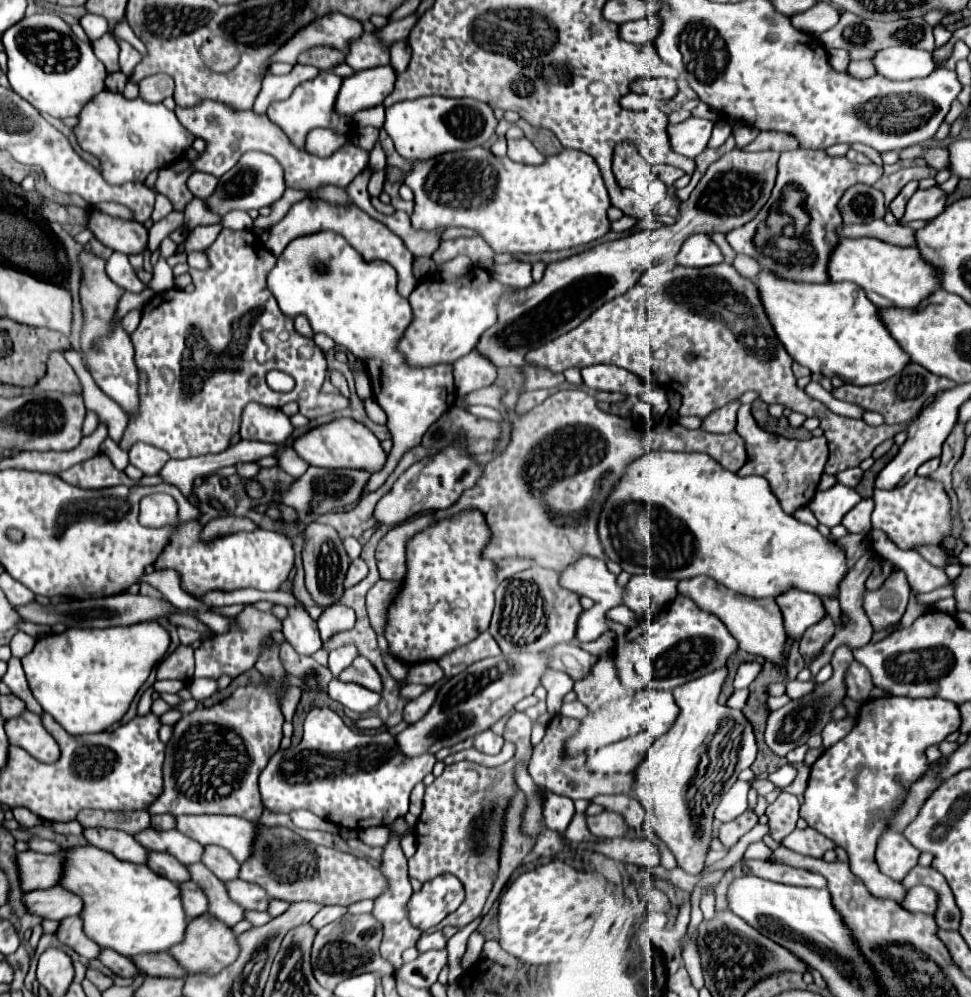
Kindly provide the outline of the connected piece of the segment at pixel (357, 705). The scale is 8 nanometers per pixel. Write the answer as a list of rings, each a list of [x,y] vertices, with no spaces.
[[[331,679],[327,693],[331,699],[339,701],[341,705],[355,713],[367,713],[381,701],[379,693],[373,693],[357,683],[343,683],[339,679]]]

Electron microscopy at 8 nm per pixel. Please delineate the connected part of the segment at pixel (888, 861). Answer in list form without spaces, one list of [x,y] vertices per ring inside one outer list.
[[[883,833],[877,841],[877,865],[887,877],[901,881],[919,859],[919,851],[901,833]]]

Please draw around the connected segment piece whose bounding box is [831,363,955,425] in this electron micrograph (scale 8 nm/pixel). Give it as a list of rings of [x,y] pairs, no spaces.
[[[909,363],[899,375],[877,383],[877,385],[867,385],[867,387],[857,387],[857,385],[843,385],[839,389],[833,389],[833,397],[839,401],[847,401],[847,403],[855,403],[859,407],[863,407],[865,411],[875,411],[881,413],[885,417],[885,423],[895,425],[895,423],[907,423],[913,417],[917,417],[925,405],[925,401],[929,397],[935,397],[947,389],[953,389],[955,383],[945,379],[945,377],[937,377],[933,373],[929,373],[927,369],[923,369],[917,363]]]

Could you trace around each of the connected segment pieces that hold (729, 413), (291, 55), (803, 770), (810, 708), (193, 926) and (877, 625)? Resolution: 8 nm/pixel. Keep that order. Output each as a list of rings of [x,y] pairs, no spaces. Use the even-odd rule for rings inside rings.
[[[739,399],[731,401],[729,405],[709,413],[709,417],[703,419],[703,429],[709,431],[709,433],[731,433],[735,431],[735,413],[739,409]]]
[[[329,13],[305,29],[301,29],[291,41],[287,41],[271,59],[297,65],[297,57],[311,47],[335,47],[347,53],[349,43],[363,35],[363,25],[351,17],[345,17],[341,13]]]
[[[804,762],[801,763],[792,763],[792,765],[797,769],[797,777],[791,785],[783,788],[784,792],[793,793],[794,795],[801,798],[807,788],[809,776],[810,776],[810,767]]]
[[[840,646],[831,659],[833,665],[833,675],[831,679],[827,679],[825,683],[815,683],[815,689],[807,695],[803,695],[801,699],[791,699],[785,707],[773,711],[767,719],[767,729],[765,729],[765,743],[769,745],[769,749],[775,755],[785,757],[791,749],[795,749],[797,745],[807,743],[807,739],[811,735],[821,733],[821,729],[825,729],[825,725],[829,721],[833,721],[833,709],[843,705],[843,699],[847,697],[847,685],[845,685],[845,675],[847,669],[854,660],[850,647]]]
[[[205,913],[203,917],[193,919],[187,927],[183,943],[179,943],[171,949],[173,957],[189,973],[205,973],[205,975],[217,975],[217,973],[221,973],[221,969],[227,969],[229,965],[233,965],[233,959],[237,957],[237,951],[239,951],[239,945],[237,945],[237,935],[233,933],[233,929],[227,927],[225,923],[217,921],[209,913]]]
[[[895,569],[889,579],[877,591],[865,591],[865,613],[871,619],[873,629],[883,629],[897,623],[907,607],[909,583],[901,569]]]

